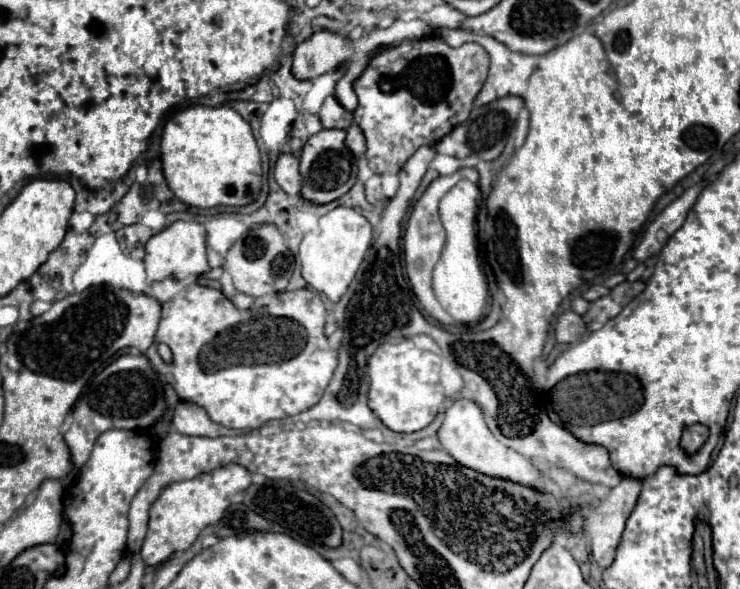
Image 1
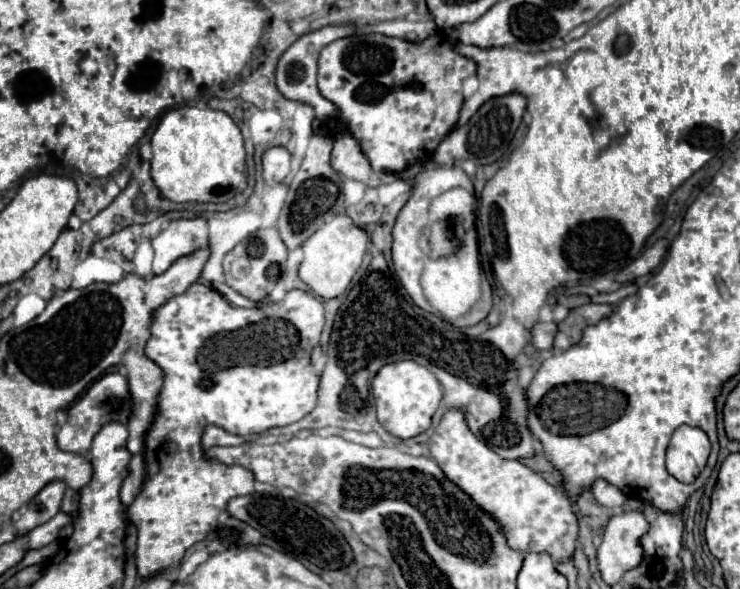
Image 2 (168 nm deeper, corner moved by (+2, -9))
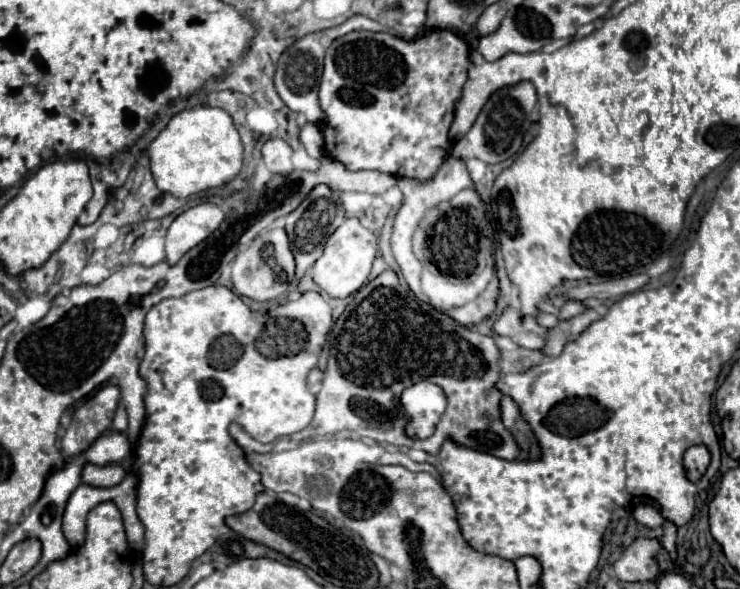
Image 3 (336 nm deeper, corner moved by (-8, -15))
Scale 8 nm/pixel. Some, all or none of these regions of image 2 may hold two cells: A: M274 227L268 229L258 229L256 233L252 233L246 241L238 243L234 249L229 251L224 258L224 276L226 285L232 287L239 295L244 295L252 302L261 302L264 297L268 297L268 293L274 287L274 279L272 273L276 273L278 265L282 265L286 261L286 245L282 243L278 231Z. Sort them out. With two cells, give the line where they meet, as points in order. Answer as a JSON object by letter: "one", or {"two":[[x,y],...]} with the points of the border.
{"A":"one"}

